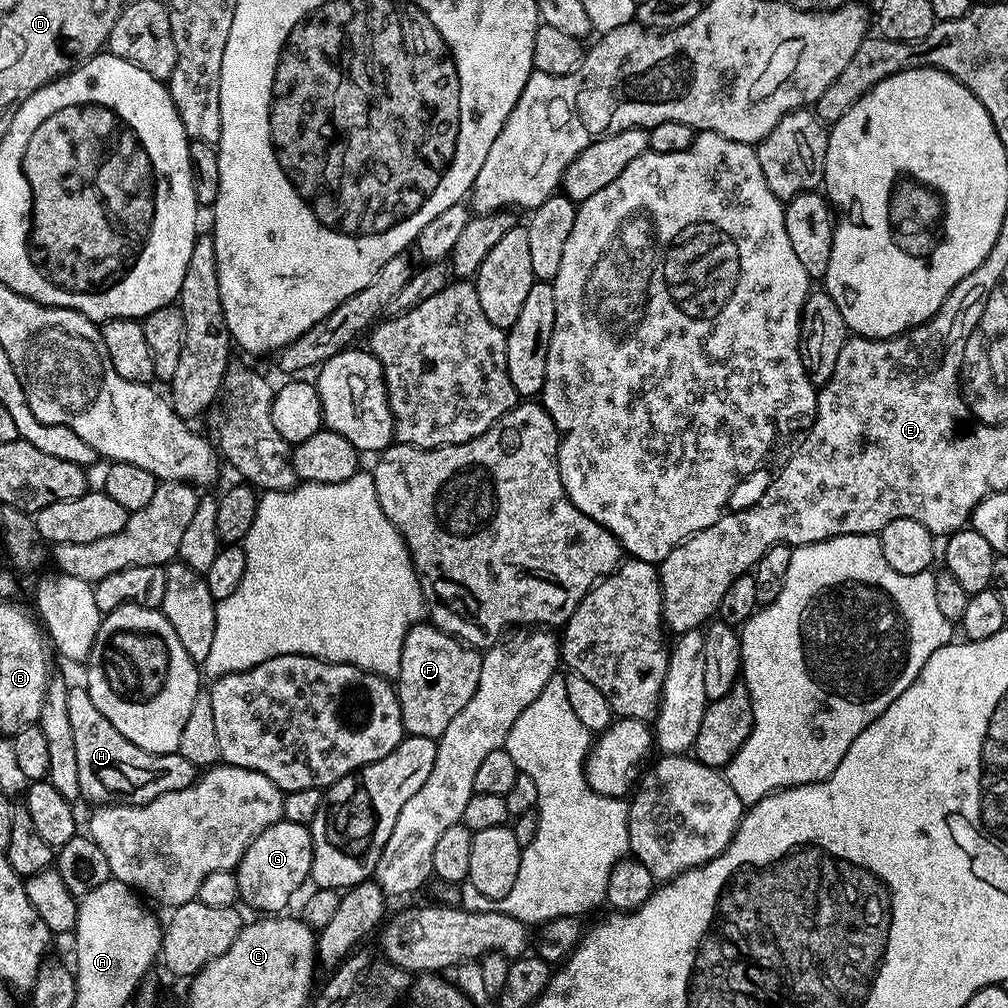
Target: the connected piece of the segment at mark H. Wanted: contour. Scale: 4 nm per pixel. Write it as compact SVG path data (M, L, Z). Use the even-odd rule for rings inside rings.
M69 687L66 694L66 707L70 718L70 727L74 734L74 750L78 757L78 786L80 795L85 801L93 800L93 805L96 806L145 804L162 794L190 786L196 779L198 775L196 765L186 762L186 758L182 758L179 752L150 754L146 750L142 750L142 746L134 746L134 742L130 742L130 738L118 734L118 730L114 730L114 726L110 726L110 722L102 714L102 710L98 710L98 706L94 706L87 687Z

